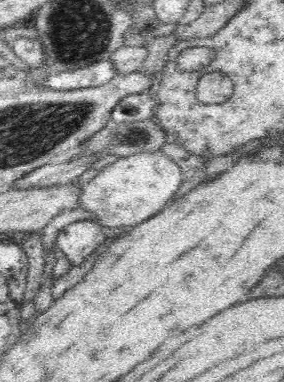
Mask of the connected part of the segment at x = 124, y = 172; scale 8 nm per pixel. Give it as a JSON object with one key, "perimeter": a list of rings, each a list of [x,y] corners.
{"perimeter":[[[161,150],[139,152],[121,160],[117,159],[117,162],[99,170],[95,177],[83,184],[79,203],[81,208],[95,215],[101,226],[129,229],[129,226],[137,226],[161,212],[161,208],[175,196],[181,184],[181,168]]]}

